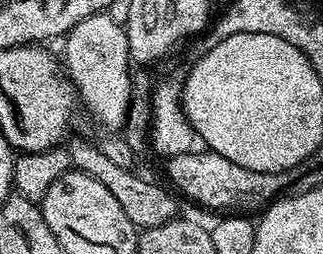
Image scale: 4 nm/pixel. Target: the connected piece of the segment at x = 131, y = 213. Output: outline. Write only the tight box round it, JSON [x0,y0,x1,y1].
[68,139,179,229]

